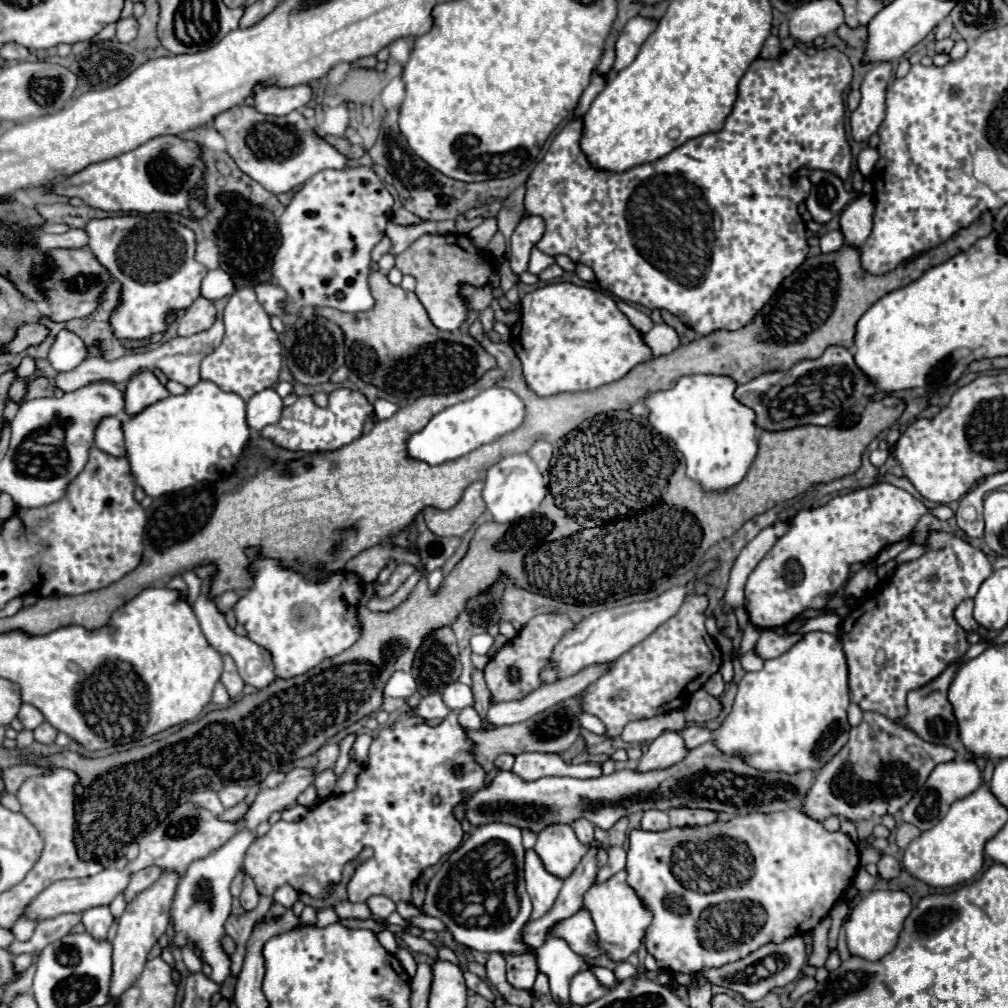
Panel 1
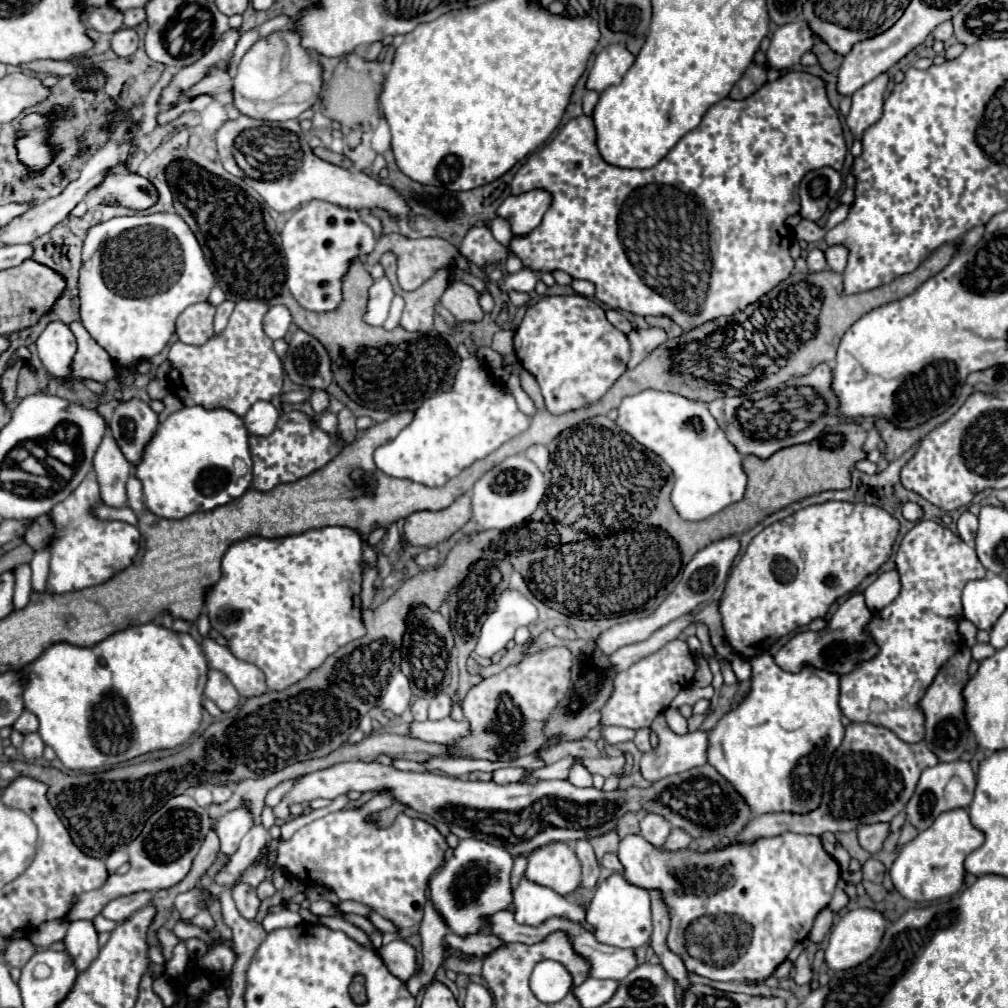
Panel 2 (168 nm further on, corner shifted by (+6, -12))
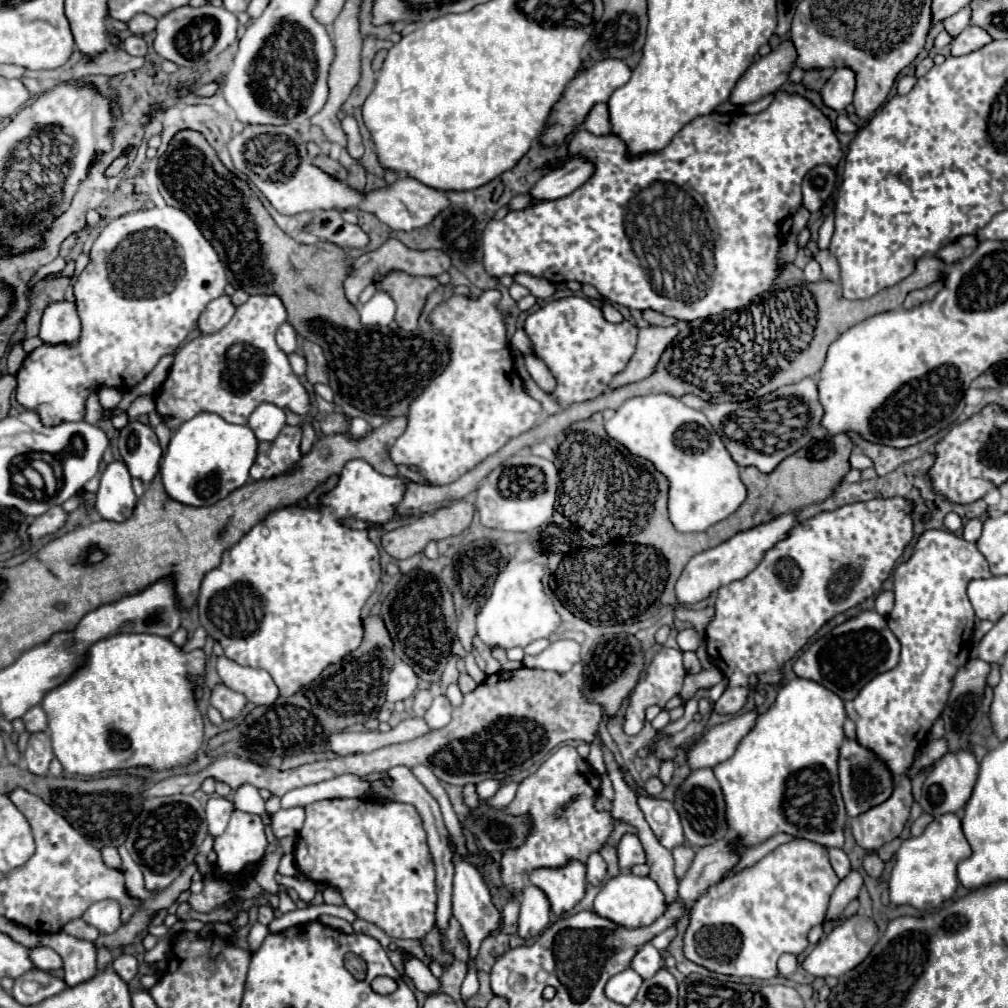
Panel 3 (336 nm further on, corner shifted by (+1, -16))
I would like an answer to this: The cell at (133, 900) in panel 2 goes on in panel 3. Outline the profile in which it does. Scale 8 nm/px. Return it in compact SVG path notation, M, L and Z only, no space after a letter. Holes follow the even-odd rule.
M101 900L83 914L83 920L99 928L101 934L111 934L121 926L121 906L115 900Z

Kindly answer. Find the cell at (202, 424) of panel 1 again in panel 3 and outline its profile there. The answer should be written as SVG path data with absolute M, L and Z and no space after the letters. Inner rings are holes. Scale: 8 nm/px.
M197 414L181 424L167 446L161 462L165 494L187 506L213 506L229 492L249 482L249 470L257 458L257 438L249 426L229 424L217 414Z

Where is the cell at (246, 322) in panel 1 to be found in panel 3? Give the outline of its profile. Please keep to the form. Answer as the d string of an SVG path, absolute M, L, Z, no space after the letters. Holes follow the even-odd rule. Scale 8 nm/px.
M275 294L269 296L251 296L243 306L235 310L235 316L227 326L223 326L217 334L213 336L197 336L195 340L183 344L175 352L175 362L171 366L171 372L155 398L157 412L163 414L165 418L169 412L175 416L175 422L167 422L169 428L179 426L181 422L201 414L201 412L211 412L221 416L223 420L231 424L247 424L249 414L263 402L271 402L279 408L289 408L297 414L307 414L309 412L309 396L305 388L301 386L299 378L293 374L287 354L277 346L275 342L275 332L277 328L287 320L287 310L281 304L281 300ZM235 344L249 344L257 352L263 354L263 368L259 370L257 378L251 382L245 382L245 386L235 388L225 376L227 372L227 352Z

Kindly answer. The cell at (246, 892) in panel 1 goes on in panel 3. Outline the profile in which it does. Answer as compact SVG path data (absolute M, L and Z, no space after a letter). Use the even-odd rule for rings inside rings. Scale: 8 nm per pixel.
M255 922L255 924L251 926L251 932L249 932L249 936L247 936L249 954L253 954L253 952L257 952L257 948L261 948L261 944L263 944L263 940L265 940L267 934L269 934L267 926L263 926L263 924L259 924L259 922Z

